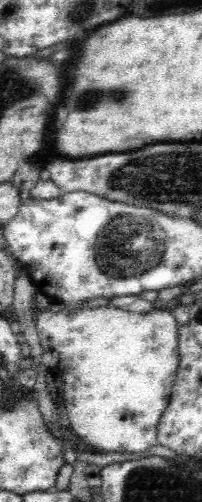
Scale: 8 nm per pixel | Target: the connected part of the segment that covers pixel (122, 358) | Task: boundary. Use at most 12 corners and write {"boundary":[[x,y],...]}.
{"boundary":[[164,308],[43,310],[69,428],[157,446],[179,368]]}

